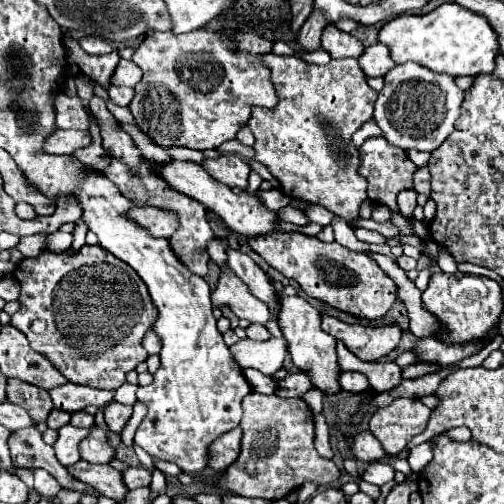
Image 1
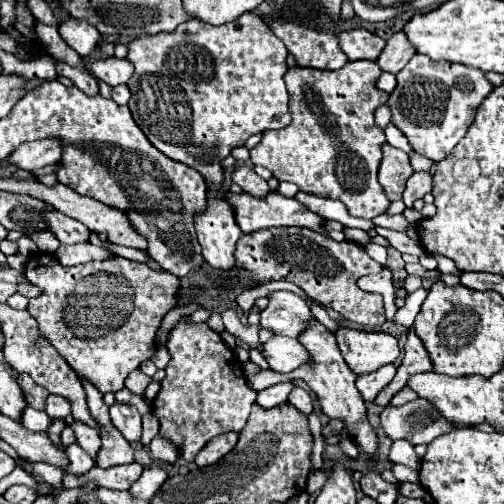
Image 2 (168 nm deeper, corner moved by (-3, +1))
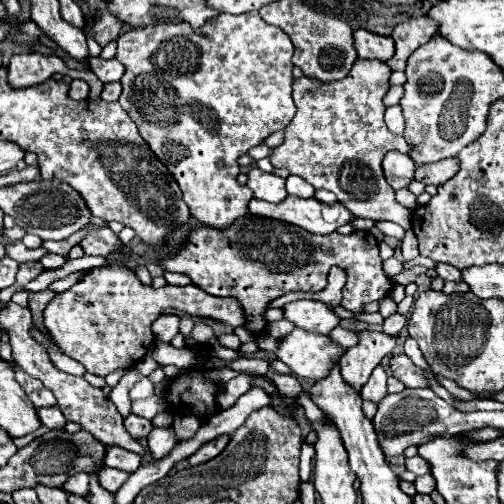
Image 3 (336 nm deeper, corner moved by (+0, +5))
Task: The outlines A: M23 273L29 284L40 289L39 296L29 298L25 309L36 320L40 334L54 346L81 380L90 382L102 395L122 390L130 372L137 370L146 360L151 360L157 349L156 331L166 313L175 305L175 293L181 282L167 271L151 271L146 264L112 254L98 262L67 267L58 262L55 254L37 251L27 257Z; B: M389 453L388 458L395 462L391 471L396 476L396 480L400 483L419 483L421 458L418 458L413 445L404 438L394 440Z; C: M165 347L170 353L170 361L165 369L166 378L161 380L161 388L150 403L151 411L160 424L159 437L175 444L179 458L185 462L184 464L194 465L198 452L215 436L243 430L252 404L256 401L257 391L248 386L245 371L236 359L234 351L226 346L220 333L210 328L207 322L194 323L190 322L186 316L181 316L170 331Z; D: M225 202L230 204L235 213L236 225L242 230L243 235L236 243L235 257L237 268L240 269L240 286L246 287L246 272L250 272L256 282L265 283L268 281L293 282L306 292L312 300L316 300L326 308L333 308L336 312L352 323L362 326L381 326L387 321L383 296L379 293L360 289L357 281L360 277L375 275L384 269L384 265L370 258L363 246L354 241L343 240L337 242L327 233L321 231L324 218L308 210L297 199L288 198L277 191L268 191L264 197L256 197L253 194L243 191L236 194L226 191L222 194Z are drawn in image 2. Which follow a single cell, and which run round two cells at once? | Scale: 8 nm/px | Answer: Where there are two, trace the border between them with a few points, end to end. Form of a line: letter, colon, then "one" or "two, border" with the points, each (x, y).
A: one
B: two, border (395, 464), (401, 463), (418, 471)
C: one
D: two, border (321, 231), (295, 225), (258, 229), (243, 235)

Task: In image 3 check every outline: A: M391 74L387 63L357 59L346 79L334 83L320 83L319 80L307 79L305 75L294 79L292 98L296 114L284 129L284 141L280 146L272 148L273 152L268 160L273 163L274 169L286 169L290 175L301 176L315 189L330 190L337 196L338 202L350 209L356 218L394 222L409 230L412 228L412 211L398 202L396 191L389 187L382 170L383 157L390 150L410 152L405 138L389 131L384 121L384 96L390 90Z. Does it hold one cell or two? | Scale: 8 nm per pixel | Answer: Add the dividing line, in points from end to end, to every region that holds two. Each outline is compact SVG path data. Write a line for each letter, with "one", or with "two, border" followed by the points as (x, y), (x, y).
A: one

